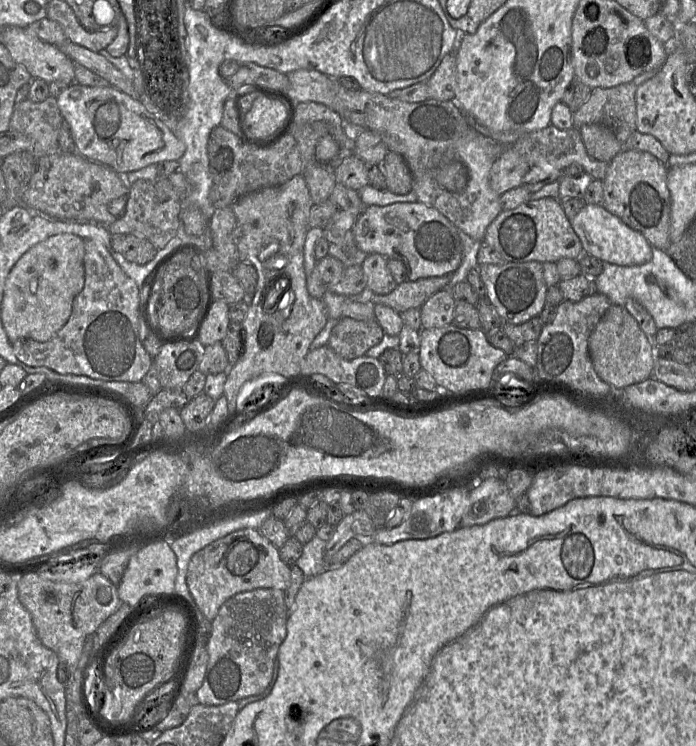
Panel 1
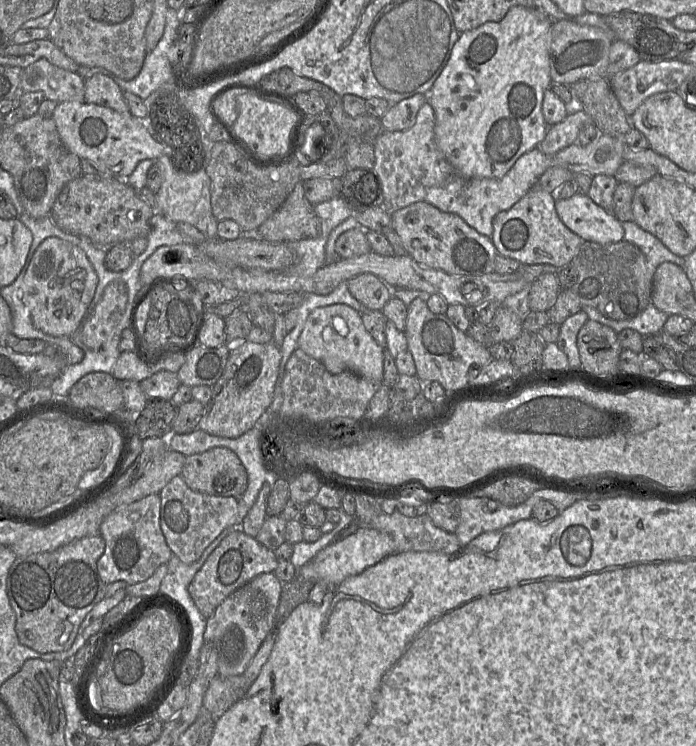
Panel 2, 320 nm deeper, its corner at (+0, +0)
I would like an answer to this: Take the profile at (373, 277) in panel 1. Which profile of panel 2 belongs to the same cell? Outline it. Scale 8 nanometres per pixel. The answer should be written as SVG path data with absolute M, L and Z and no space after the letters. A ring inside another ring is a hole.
M371 273L357 275L347 285L352 296L368 311L381 311L393 296L392 288Z

